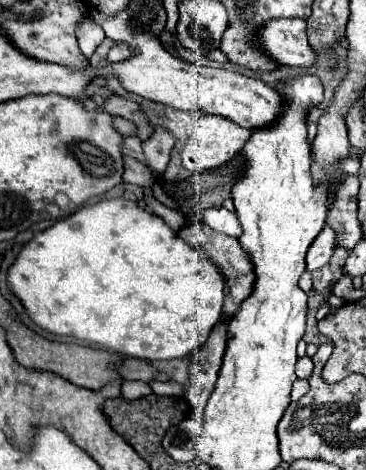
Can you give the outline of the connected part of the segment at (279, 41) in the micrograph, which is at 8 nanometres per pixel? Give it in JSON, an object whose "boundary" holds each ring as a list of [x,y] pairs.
{"boundary":[[[272,19],[260,29],[258,39],[260,47],[282,65],[312,67],[316,63],[316,51],[306,39],[304,19]]]}

